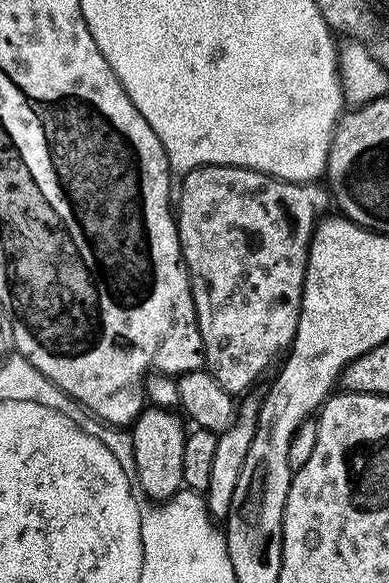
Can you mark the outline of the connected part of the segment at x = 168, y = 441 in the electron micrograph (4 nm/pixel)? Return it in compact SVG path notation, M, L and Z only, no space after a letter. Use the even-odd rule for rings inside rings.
M146 406L131 426L136 481L146 499L164 501L170 499L183 484L183 445L187 434L186 424L180 414L158 406Z

